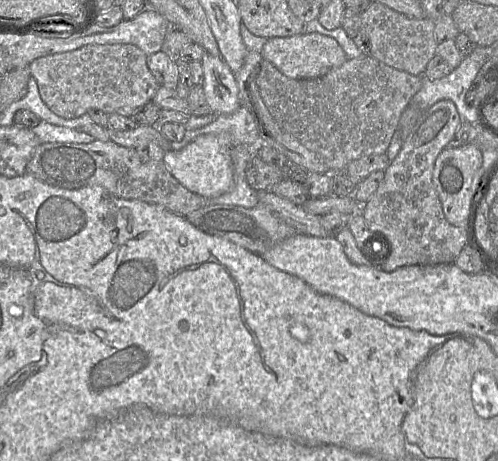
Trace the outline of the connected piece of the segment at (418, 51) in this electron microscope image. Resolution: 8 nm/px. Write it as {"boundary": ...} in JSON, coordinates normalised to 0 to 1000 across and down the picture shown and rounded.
{"boundary":[[[747,2],[723,30],[723,65],[743,93],[743,121],[765,137],[845,167],[859,134],[876,117],[873,52],[861,41],[829,41],[799,28],[767,7]]]}

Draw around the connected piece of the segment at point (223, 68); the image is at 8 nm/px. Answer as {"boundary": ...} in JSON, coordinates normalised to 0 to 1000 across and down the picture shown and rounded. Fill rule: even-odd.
{"boundary":[[[414,113],[404,137],[410,161],[406,189],[424,241],[432,249],[470,245],[486,228],[472,161],[444,121]]]}

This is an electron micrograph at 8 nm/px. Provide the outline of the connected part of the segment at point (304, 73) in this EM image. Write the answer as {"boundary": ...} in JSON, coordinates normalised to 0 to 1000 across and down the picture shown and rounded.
{"boundary":[[[641,72],[540,82],[526,104],[524,119],[574,167],[600,174],[645,167],[697,130],[691,108],[673,85]]]}

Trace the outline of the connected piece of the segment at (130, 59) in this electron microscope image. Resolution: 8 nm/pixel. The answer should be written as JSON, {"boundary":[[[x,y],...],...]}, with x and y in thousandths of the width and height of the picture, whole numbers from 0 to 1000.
{"boundary":[[[181,95],[72,126],[56,145],[74,178],[84,219],[104,243],[137,258],[159,254],[183,236],[263,254],[277,234],[307,217],[321,189],[295,143],[295,119],[265,95]]]}

